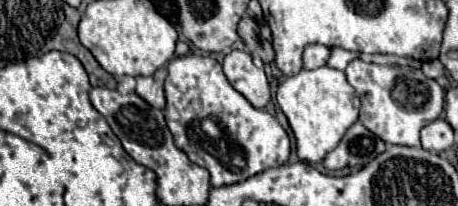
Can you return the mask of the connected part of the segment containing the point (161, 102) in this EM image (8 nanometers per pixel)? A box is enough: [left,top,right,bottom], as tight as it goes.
[137,68,167,108]

